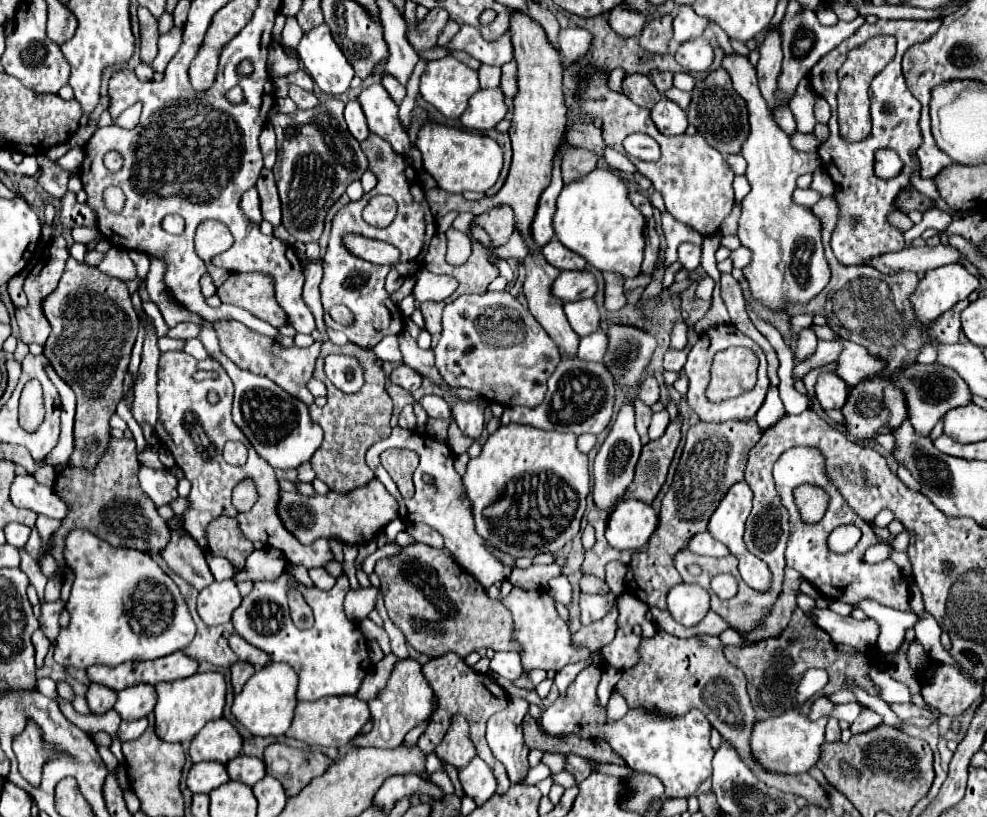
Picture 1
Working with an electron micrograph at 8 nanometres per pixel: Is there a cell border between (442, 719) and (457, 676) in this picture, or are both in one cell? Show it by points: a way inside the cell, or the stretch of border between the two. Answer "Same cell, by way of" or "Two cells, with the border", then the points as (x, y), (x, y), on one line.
Same cell, by way of (443, 718)

